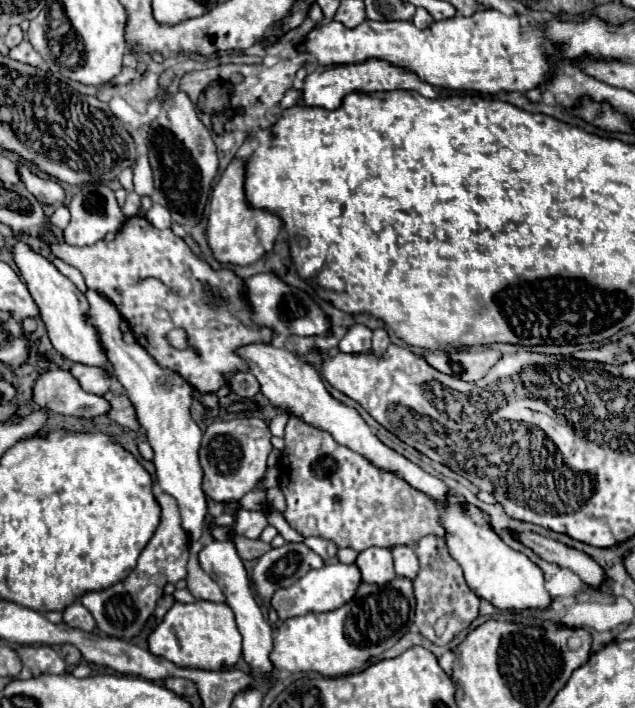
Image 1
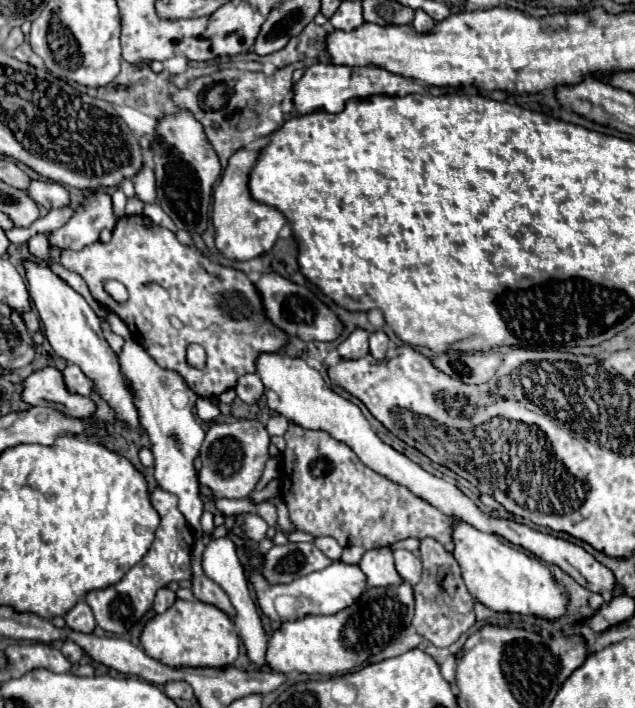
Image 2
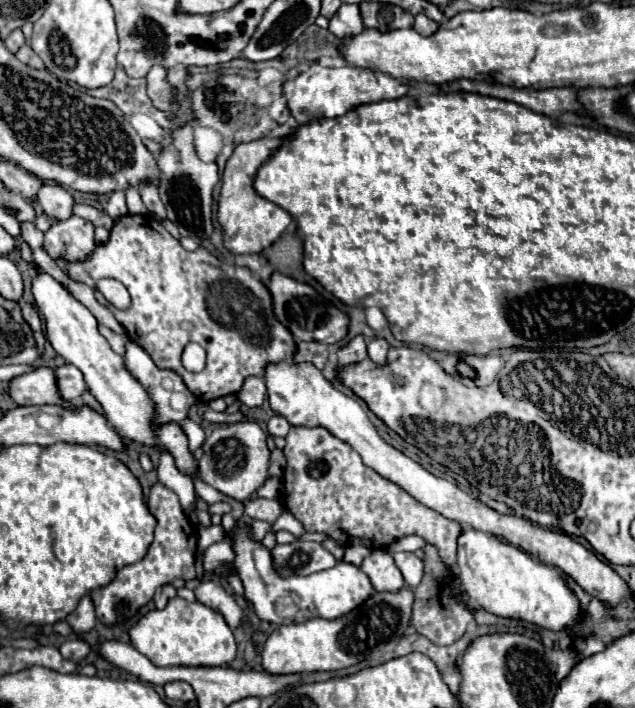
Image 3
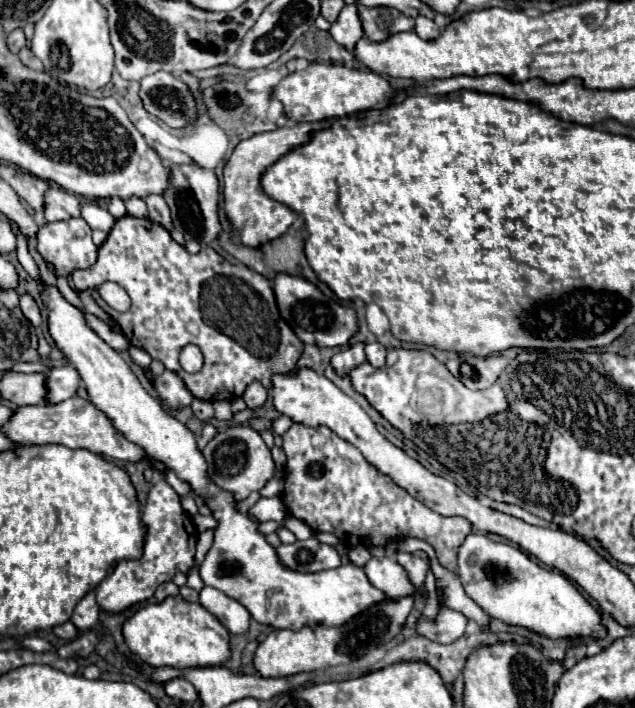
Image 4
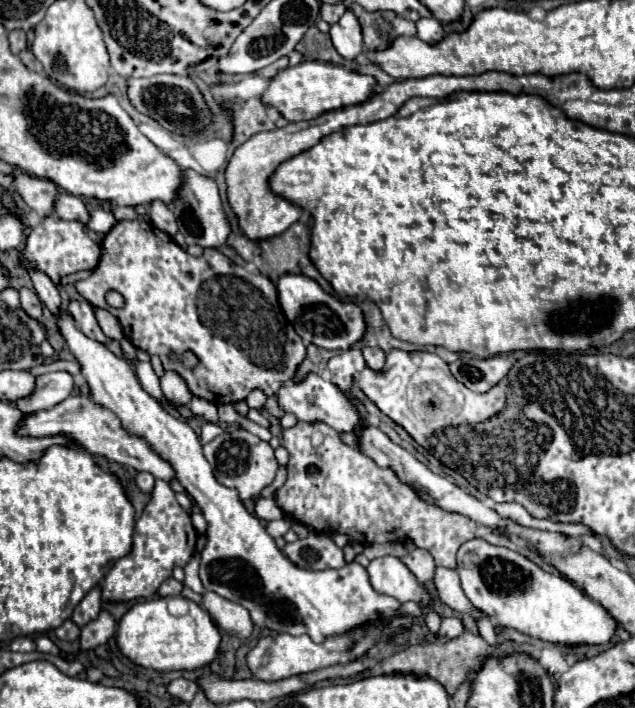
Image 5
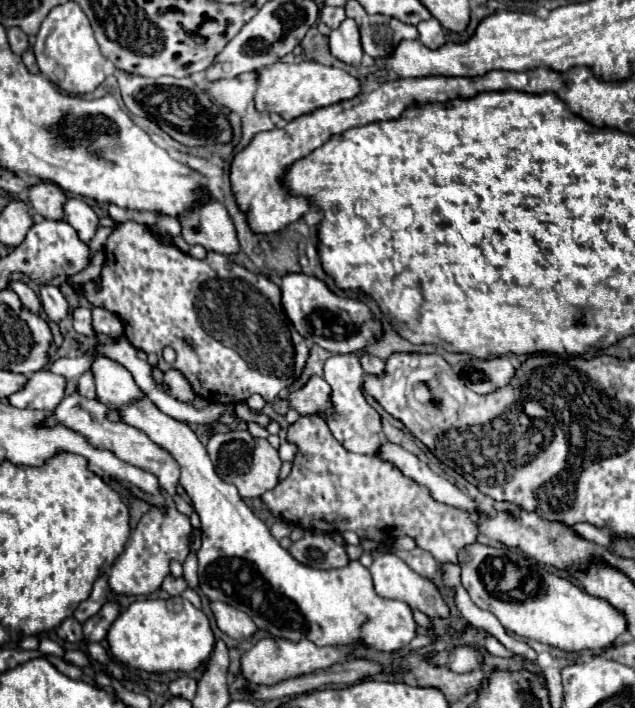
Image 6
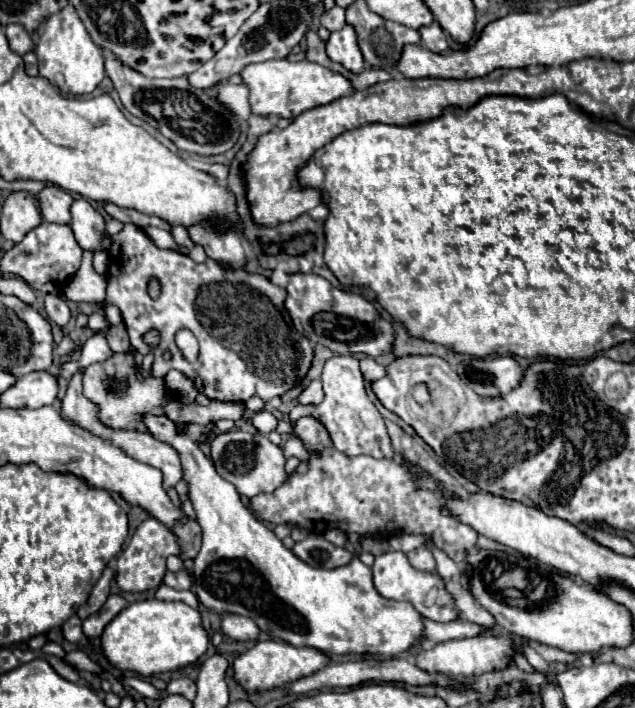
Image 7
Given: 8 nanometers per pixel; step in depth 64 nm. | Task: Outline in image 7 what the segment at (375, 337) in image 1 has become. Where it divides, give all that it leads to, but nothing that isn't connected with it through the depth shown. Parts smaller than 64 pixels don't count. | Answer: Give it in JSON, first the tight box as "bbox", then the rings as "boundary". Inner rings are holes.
{"bbox":[360,358,386,382],"boundary":[[[362,358],[362,360],[360,360],[360,370],[362,370],[366,382],[380,380],[380,378],[386,374],[386,368],[380,366],[380,364],[378,364],[376,360],[372,360],[372,358]]]}

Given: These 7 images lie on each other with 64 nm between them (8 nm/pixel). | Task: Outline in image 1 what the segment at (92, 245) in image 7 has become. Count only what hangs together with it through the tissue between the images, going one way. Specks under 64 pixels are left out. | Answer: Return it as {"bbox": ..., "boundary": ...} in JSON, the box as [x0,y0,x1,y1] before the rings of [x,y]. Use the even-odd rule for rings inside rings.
{"bbox":[18,166,66,206],"boundary":[[[18,166],[18,172],[20,172],[20,178],[22,178],[24,186],[28,188],[28,192],[32,192],[32,196],[36,196],[36,200],[40,200],[42,204],[54,204],[56,206],[56,204],[64,202],[64,198],[66,198],[64,188],[56,180],[38,178],[24,166]]]}

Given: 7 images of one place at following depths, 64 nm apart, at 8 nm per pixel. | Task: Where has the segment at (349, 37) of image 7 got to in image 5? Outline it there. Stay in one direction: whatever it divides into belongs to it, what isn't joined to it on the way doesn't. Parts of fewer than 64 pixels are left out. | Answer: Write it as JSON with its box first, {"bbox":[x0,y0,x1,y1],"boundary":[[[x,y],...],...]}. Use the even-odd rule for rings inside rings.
{"bbox":[330,10,364,60],"boundary":[[[346,10],[340,22],[336,22],[330,28],[330,38],[332,38],[332,46],[336,48],[336,52],[346,60],[354,60],[364,52],[360,24],[350,10]]]}

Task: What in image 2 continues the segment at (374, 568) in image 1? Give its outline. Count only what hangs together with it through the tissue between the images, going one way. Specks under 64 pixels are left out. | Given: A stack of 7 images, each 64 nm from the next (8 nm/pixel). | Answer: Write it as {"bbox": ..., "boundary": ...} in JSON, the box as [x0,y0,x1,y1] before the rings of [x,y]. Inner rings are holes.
{"bbox":[360,548,402,588],"boundary":[[[374,548],[368,550],[360,560],[360,570],[368,578],[368,586],[376,588],[388,588],[402,582],[400,574],[394,568],[394,558],[390,548]]]}

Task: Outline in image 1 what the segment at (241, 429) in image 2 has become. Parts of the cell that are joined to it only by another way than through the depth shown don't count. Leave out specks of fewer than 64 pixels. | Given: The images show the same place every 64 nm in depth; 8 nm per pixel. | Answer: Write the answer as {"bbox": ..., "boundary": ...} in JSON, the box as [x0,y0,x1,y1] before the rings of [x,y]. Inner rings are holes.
{"bbox":[200,418,272,502],"boundary":[[[234,418],[216,420],[208,426],[200,446],[200,466],[204,472],[202,490],[216,502],[240,500],[246,492],[254,490],[266,472],[266,460],[272,452],[270,430],[260,418]]]}

